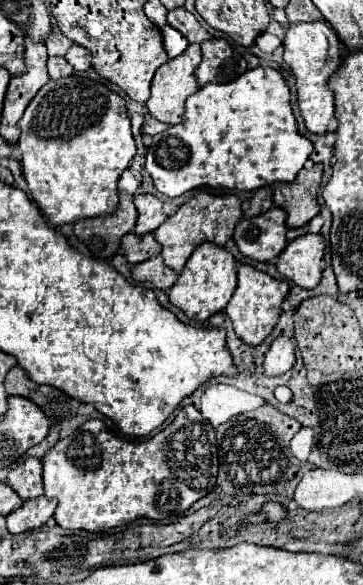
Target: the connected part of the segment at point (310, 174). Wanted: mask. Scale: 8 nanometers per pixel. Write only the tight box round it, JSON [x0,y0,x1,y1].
[274,164,322,228]

